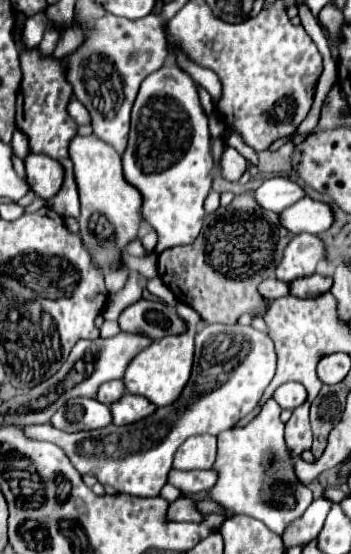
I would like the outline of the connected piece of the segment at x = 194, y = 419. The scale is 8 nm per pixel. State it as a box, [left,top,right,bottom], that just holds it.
[24,324,276,496]

